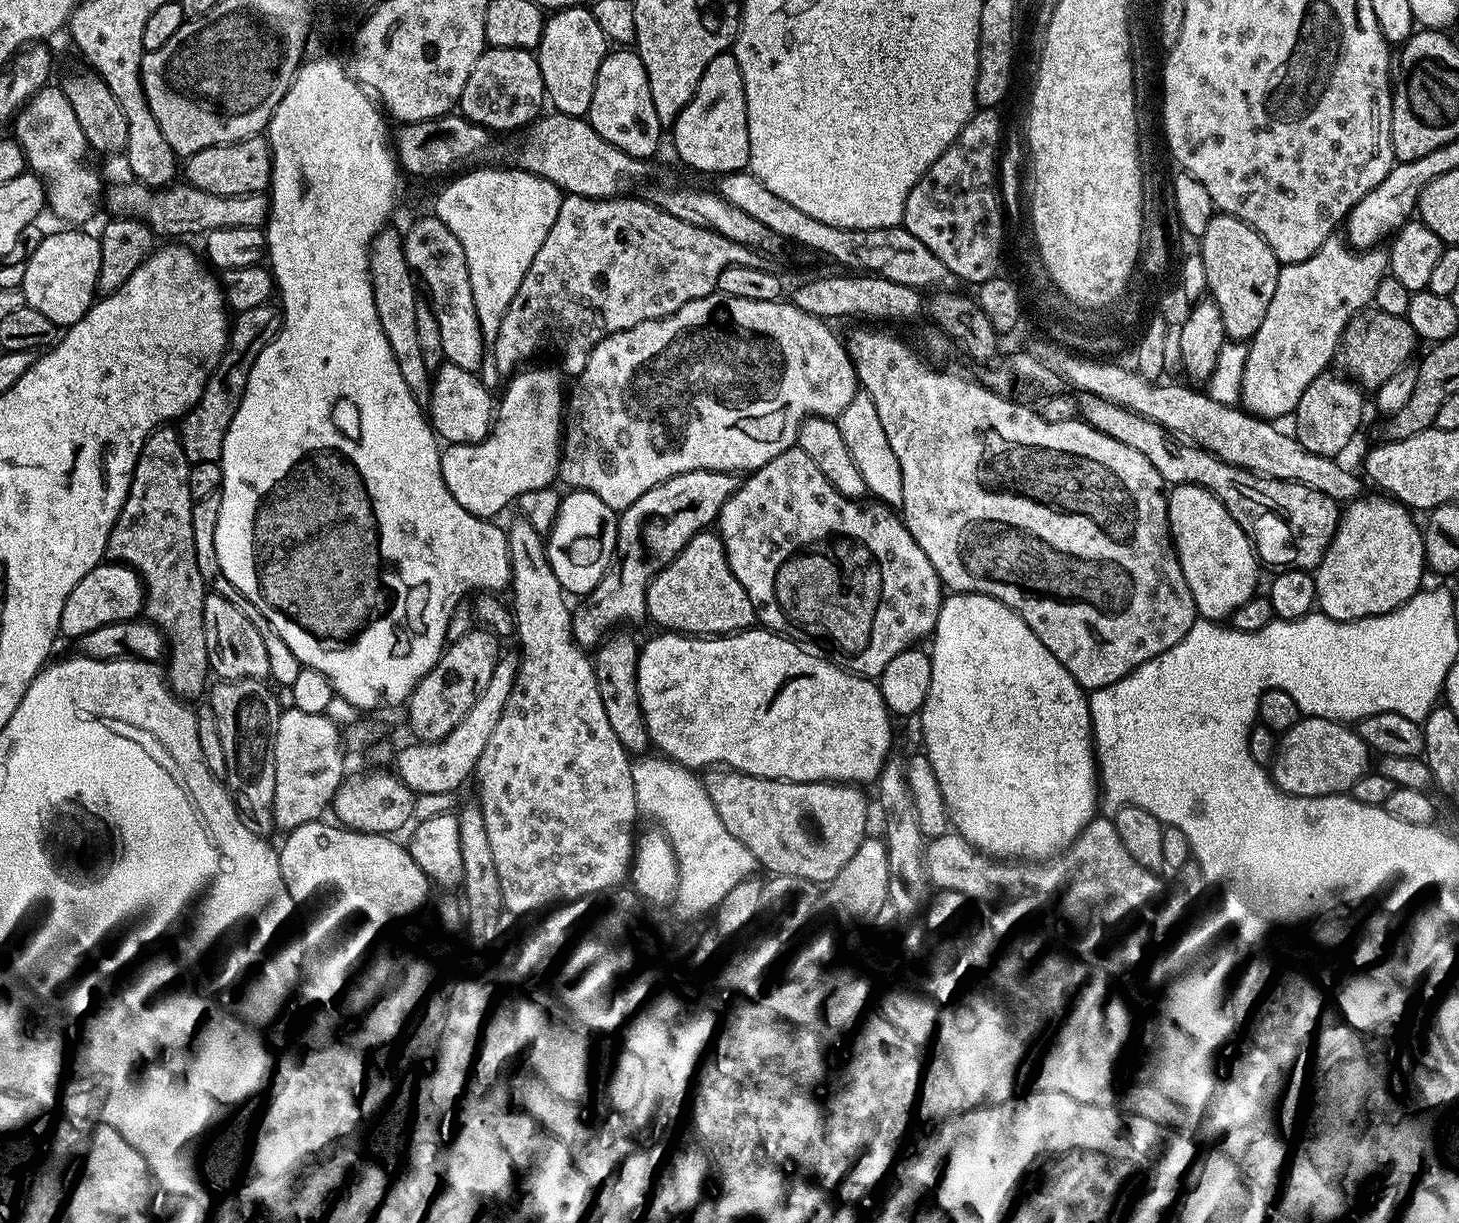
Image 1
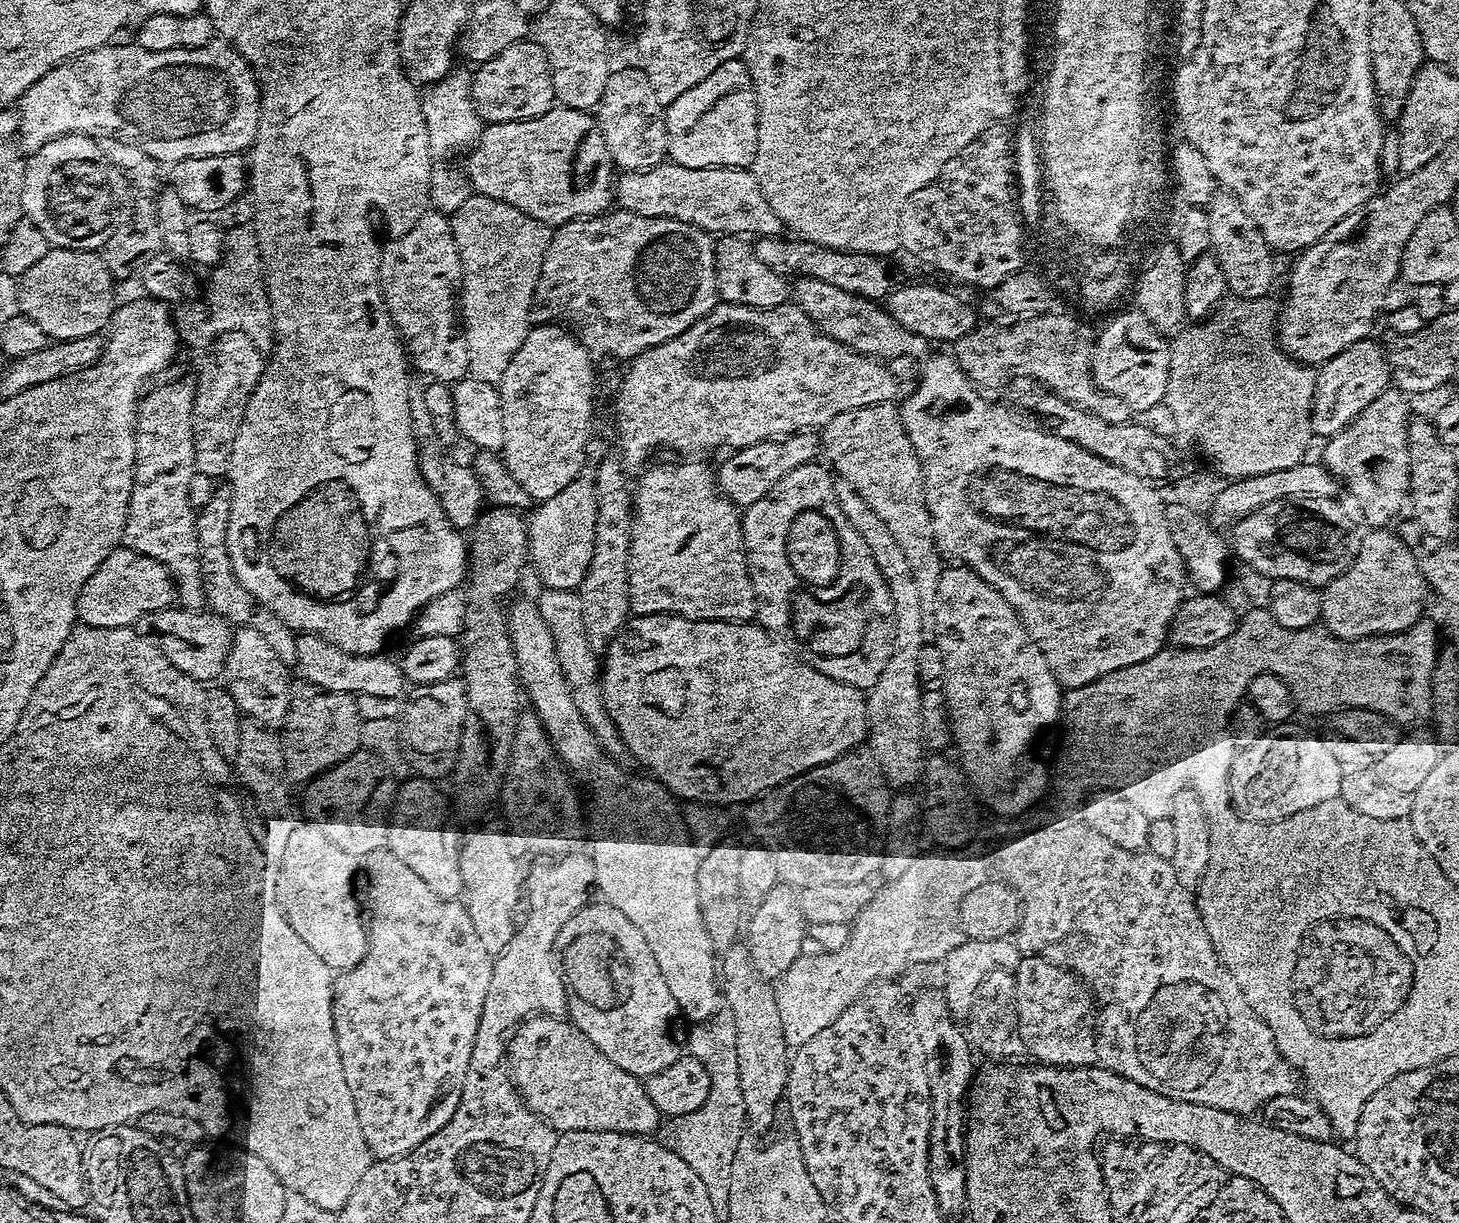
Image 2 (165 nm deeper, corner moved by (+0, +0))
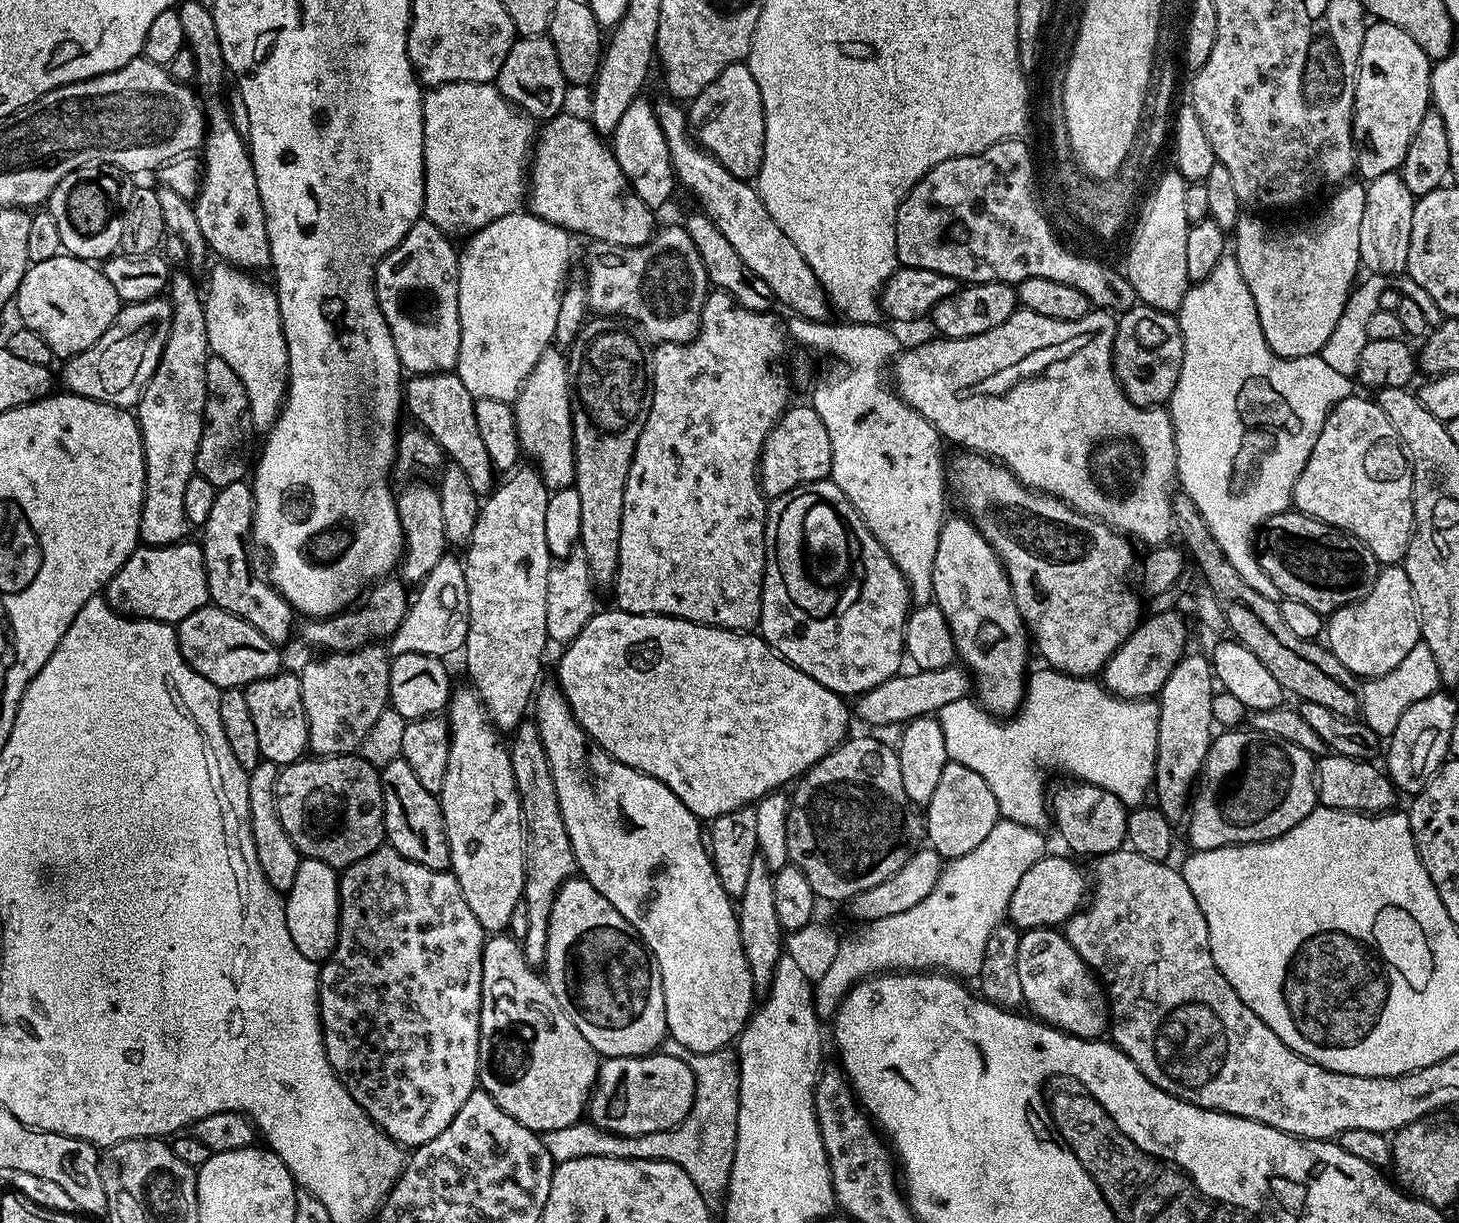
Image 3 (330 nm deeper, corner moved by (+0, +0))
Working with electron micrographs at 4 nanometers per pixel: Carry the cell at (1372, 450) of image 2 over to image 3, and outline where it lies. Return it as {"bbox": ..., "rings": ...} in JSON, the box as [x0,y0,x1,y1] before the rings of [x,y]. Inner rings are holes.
{"bbox":[1292,394,1412,566],"rings":[[[1353,394],[1331,408],[1318,442],[1314,442],[1314,450],[1310,450],[1310,458],[1306,458],[1306,466],[1294,482],[1292,504],[1295,511],[1356,536],[1381,565],[1396,566],[1403,561],[1412,540],[1412,465],[1399,434],[1375,399],[1363,400]]]}

